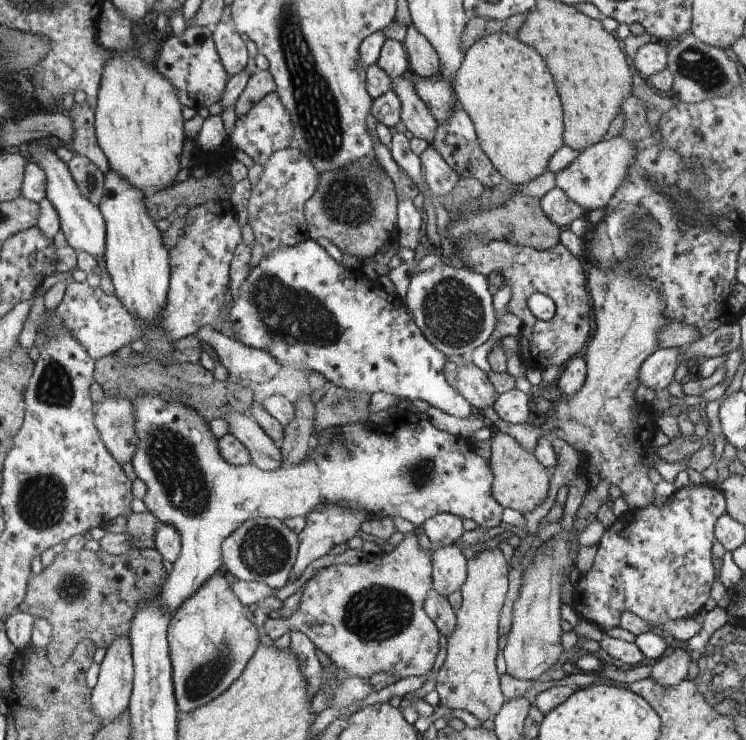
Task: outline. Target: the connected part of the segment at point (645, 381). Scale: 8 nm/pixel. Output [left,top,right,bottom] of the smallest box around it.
[641,347,681,394]

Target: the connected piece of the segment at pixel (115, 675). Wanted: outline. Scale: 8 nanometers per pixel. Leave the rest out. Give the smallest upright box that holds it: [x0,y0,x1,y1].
[91,637,132,722]

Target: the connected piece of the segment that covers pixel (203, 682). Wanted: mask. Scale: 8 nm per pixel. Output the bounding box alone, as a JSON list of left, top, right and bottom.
[169,574,259,712]

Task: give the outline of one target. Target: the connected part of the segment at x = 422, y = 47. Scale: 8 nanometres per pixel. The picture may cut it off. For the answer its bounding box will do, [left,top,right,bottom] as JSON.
[404,25,439,77]

